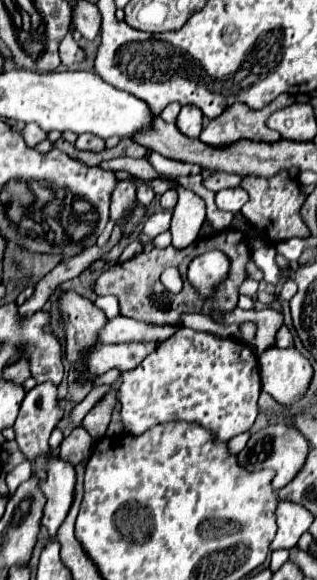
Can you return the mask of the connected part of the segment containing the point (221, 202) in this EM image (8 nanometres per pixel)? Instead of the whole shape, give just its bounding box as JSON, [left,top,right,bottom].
[216,188,248,212]

